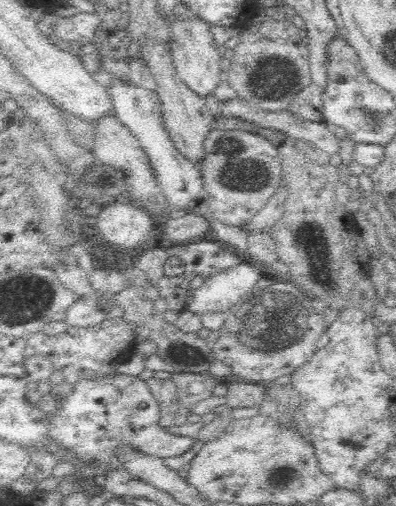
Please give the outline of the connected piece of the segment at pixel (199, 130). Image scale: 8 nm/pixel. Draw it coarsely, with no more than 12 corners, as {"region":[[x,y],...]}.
{"region":[[155,41],[140,58],[156,82],[165,130],[199,163],[213,110]]}

